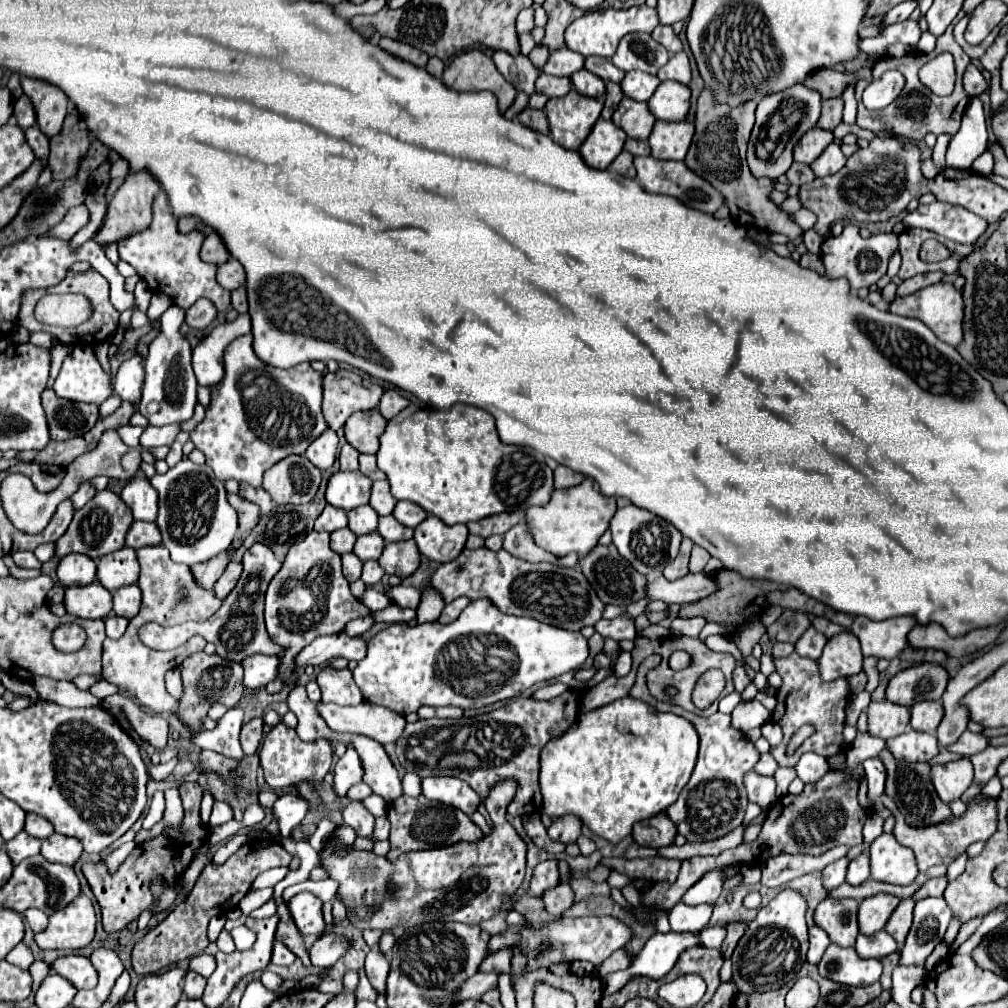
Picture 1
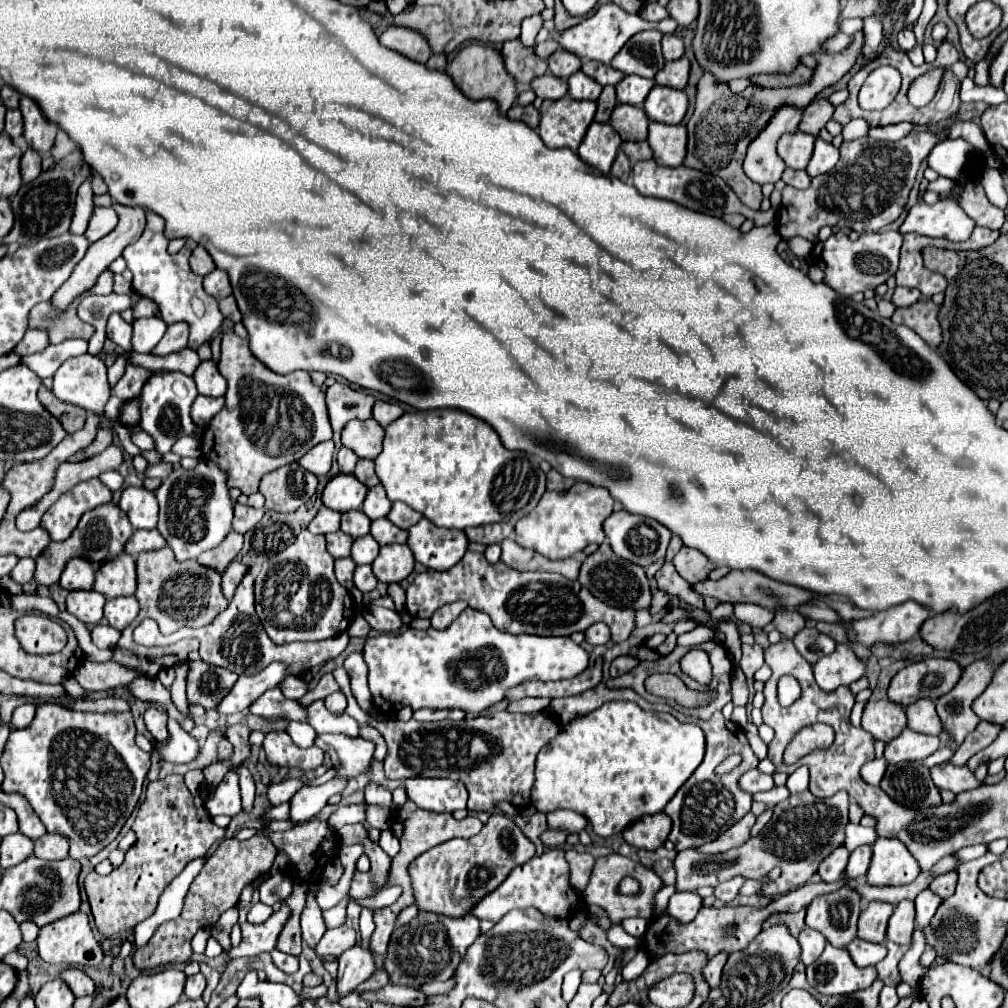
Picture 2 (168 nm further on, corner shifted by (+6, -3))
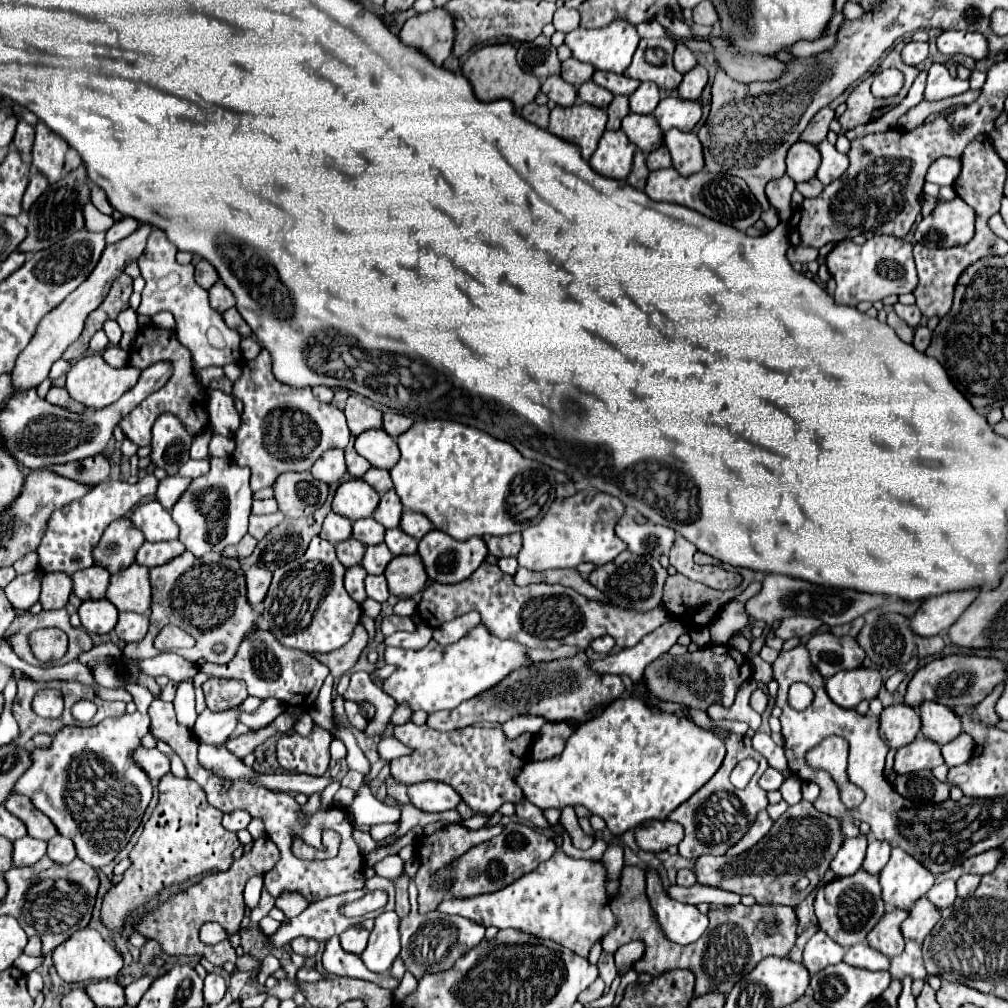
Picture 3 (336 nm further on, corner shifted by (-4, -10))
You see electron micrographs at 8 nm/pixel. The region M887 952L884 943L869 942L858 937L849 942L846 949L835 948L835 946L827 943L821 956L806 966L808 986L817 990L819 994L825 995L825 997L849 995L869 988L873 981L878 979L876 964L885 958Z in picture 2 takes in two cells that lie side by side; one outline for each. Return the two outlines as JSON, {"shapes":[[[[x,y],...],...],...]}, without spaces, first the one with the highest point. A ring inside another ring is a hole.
{"shapes":[[[[855,937],[853,941],[847,944],[846,950],[849,952],[849,955],[856,966],[859,966],[860,968],[876,965],[885,958],[885,955],[888,952],[884,943],[878,944],[869,942],[858,937]]],[[[827,943],[821,956],[806,966],[808,986],[819,994],[842,996],[869,988],[878,979],[876,965],[860,968],[844,948]]]]}

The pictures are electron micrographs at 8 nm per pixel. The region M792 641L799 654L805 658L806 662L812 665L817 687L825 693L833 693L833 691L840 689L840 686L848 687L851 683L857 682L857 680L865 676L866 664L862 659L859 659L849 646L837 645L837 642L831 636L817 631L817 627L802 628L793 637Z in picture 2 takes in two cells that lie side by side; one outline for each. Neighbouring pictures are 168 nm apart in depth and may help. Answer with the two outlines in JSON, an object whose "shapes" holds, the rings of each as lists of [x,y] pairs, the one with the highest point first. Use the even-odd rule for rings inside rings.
{"shapes":[[[[817,627],[802,628],[801,631],[793,637],[792,641],[799,654],[811,665],[816,664],[821,658],[832,654],[832,652],[835,651],[835,647],[837,647],[837,642],[835,642],[831,636],[817,631]]],[[[837,645],[835,651],[821,658],[812,665],[818,689],[833,693],[840,686],[848,687],[851,683],[865,676],[866,664],[859,659],[849,646]]]]}

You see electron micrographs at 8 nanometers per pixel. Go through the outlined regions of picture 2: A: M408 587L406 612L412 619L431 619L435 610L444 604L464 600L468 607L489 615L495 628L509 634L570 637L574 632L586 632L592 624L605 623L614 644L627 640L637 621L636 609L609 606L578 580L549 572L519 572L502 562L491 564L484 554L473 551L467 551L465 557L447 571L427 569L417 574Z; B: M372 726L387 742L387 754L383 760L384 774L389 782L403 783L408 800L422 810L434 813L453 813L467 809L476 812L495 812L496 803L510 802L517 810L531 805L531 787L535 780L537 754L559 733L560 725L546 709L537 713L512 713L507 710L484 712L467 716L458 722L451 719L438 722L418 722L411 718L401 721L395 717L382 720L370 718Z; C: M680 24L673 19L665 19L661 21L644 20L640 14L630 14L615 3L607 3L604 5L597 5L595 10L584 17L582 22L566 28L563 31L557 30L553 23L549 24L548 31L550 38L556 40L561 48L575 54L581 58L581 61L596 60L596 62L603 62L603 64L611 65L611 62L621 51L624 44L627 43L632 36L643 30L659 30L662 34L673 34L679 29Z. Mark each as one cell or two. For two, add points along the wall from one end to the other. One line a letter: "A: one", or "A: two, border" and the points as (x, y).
A: one
B: two, border (401, 782), (404, 779), (415, 776), (457, 779), (463, 784), (467, 793), (466, 808)
C: one

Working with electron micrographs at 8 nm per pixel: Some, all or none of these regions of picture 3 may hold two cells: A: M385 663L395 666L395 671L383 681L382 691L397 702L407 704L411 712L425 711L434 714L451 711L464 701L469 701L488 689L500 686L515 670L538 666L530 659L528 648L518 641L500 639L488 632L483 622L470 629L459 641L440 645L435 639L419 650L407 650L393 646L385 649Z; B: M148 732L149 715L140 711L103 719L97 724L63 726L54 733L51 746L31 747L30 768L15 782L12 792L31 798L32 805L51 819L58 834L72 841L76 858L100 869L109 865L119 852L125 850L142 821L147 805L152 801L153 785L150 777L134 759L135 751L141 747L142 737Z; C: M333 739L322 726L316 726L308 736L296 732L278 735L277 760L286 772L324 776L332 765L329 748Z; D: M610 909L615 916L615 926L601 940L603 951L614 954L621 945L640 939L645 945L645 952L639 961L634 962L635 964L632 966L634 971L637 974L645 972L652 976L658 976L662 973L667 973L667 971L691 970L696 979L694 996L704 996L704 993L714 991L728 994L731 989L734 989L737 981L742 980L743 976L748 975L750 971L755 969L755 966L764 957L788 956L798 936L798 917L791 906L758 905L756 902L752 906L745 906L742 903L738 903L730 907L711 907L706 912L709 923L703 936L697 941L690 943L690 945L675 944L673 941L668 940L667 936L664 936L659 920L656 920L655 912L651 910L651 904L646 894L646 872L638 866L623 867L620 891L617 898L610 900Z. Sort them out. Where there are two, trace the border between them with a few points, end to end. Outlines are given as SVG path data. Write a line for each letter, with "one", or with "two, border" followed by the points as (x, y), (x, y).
A: one
B: one
C: one
D: one

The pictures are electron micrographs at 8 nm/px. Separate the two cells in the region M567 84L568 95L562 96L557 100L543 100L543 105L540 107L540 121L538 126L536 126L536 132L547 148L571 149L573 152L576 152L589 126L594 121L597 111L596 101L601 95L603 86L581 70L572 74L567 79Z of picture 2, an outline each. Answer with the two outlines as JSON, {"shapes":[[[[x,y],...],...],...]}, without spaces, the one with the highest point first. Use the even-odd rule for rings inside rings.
{"shapes":[[[[581,70],[572,74],[572,76],[567,79],[567,84],[568,96],[576,100],[597,101],[603,88],[601,84],[598,84],[593,78],[587,76],[587,74],[584,74]]],[[[565,95],[557,100],[543,100],[540,108],[540,121],[536,126],[536,132],[545,146],[550,149],[571,149],[576,152],[589,126],[594,121],[597,103],[591,100],[576,100]]]]}

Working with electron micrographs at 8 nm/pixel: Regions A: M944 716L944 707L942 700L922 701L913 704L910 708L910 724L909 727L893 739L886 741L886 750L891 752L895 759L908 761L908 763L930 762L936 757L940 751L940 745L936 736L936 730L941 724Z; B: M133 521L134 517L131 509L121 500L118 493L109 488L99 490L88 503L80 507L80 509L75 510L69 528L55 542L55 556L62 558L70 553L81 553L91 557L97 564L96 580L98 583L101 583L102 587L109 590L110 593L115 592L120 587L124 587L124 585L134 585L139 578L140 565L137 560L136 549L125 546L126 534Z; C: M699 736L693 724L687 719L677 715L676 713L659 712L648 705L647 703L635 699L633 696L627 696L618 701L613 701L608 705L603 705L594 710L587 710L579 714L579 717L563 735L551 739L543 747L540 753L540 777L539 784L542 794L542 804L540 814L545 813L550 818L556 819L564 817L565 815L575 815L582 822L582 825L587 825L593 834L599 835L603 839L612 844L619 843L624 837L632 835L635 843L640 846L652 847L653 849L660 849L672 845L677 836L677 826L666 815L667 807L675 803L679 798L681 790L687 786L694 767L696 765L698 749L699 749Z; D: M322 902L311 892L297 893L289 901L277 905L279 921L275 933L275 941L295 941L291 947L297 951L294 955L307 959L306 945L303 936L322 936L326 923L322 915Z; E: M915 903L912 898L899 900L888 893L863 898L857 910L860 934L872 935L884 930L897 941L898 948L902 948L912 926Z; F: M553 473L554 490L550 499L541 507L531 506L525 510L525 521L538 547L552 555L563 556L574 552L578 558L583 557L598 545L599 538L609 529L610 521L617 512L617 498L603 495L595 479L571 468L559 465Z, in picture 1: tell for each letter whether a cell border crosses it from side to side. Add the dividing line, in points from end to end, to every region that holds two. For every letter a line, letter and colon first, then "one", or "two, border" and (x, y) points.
A: two, border (909, 727), (922, 731), (935, 734)
B: two, border (124, 546), (104, 554), (97, 562)
C: two, border (665, 812), (661, 811), (649, 818), (639, 820), (632, 827), (632, 834)
D: two, border (286, 903), (288, 913), (301, 934)
E: two, border (900, 900), (888, 916), (883, 927), (884, 929)
F: two, border (586, 478), (575, 485), (554, 488)

